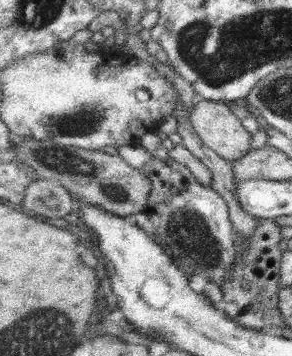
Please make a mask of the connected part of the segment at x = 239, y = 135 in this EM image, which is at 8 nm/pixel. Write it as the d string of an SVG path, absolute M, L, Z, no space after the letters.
M197 98L190 120L201 140L230 163L242 159L253 149L252 134L243 128L241 119L224 102Z

